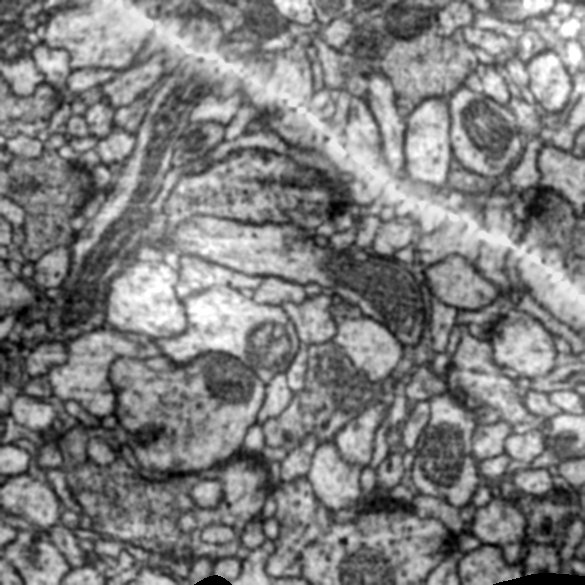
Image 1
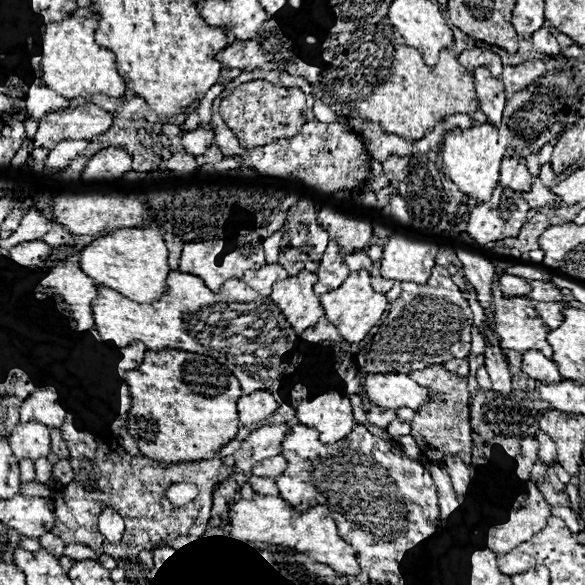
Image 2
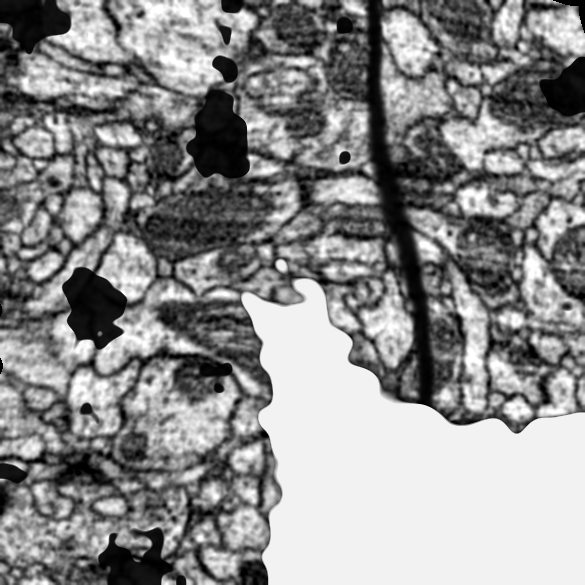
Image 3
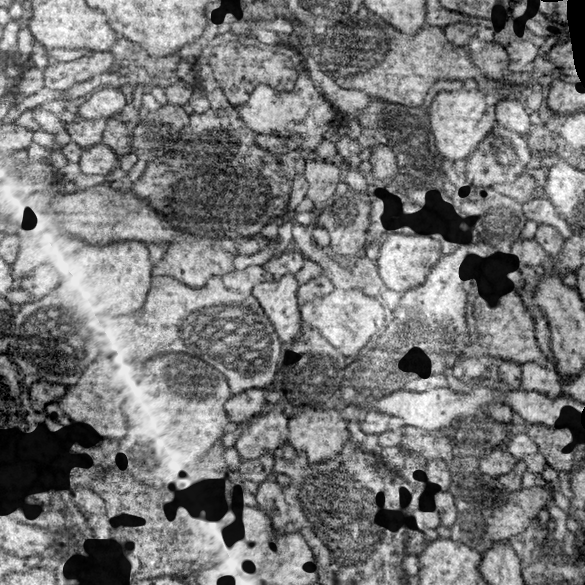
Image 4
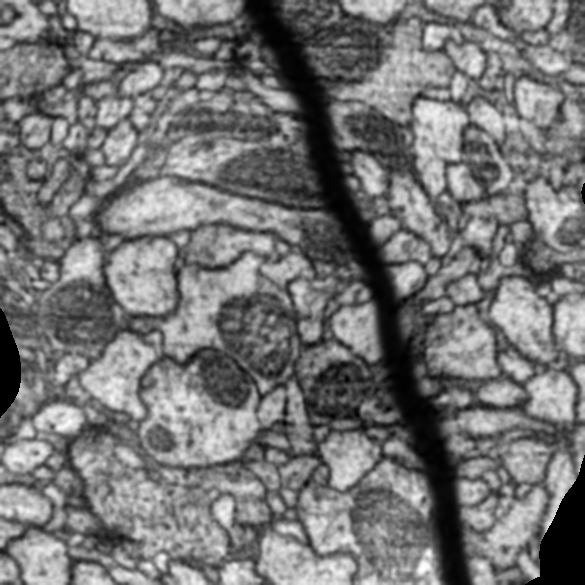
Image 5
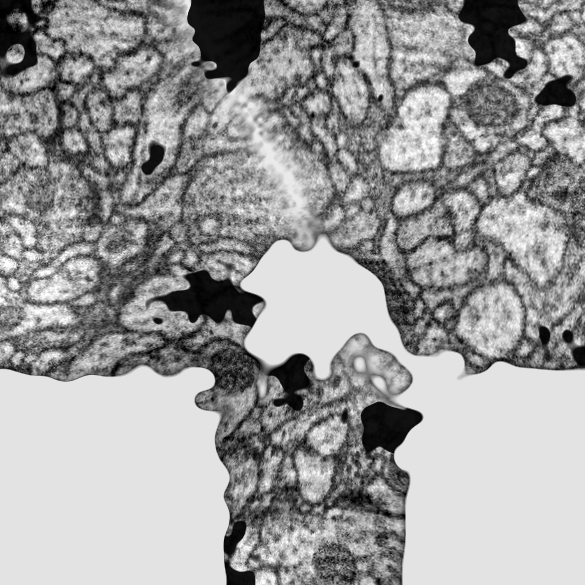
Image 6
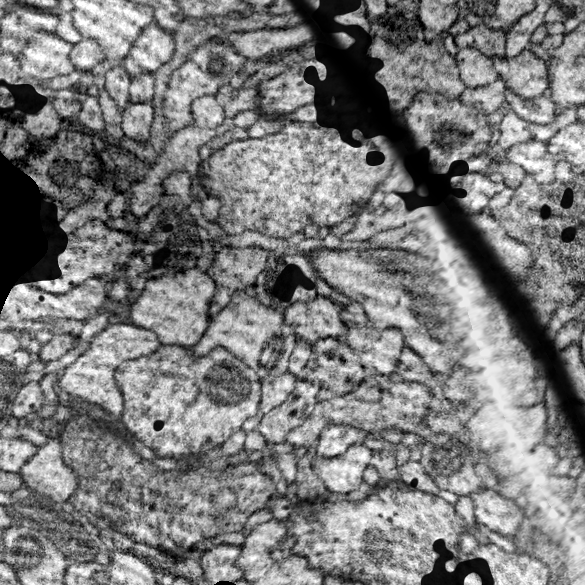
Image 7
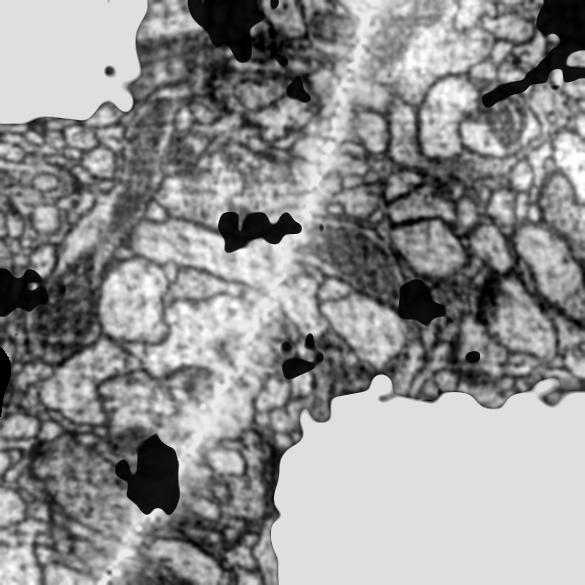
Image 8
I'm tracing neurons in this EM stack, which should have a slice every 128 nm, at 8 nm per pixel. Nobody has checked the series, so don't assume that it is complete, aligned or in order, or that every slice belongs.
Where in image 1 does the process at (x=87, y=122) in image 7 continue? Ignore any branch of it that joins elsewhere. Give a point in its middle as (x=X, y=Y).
(x=79, y=145)

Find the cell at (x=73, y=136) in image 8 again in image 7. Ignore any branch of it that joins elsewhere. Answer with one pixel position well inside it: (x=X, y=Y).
(x=118, y=82)

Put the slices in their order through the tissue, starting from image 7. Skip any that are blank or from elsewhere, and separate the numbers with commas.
7, 6, 1, 8, 5, 4, 2, 3

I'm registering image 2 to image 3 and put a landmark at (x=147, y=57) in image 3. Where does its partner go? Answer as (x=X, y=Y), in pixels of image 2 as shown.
(x=136, y=90)

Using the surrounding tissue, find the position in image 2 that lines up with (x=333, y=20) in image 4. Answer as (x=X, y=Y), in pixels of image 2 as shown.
(x=350, y=30)

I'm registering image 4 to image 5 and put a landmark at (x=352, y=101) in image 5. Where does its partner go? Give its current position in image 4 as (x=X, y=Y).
(x=370, y=86)

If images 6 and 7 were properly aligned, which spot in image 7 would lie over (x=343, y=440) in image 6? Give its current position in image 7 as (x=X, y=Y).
(x=374, y=430)

